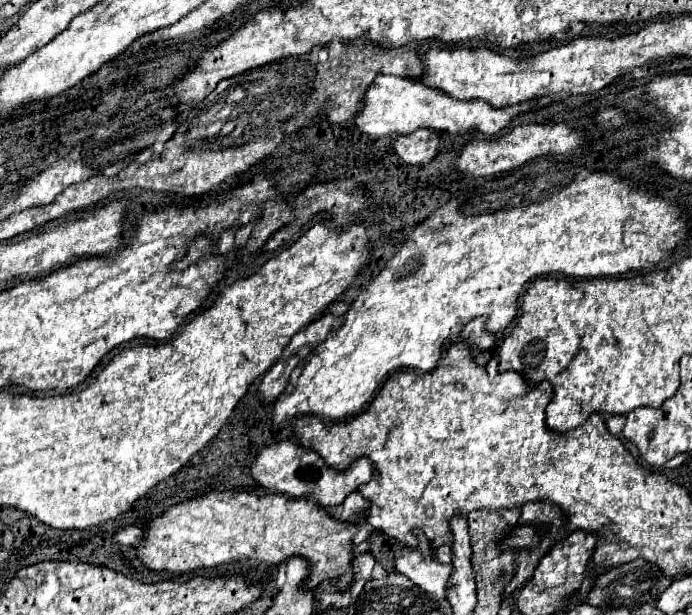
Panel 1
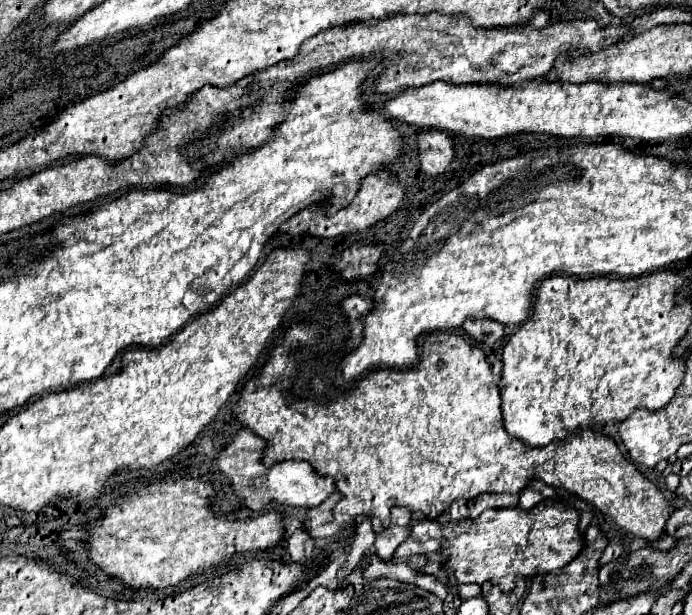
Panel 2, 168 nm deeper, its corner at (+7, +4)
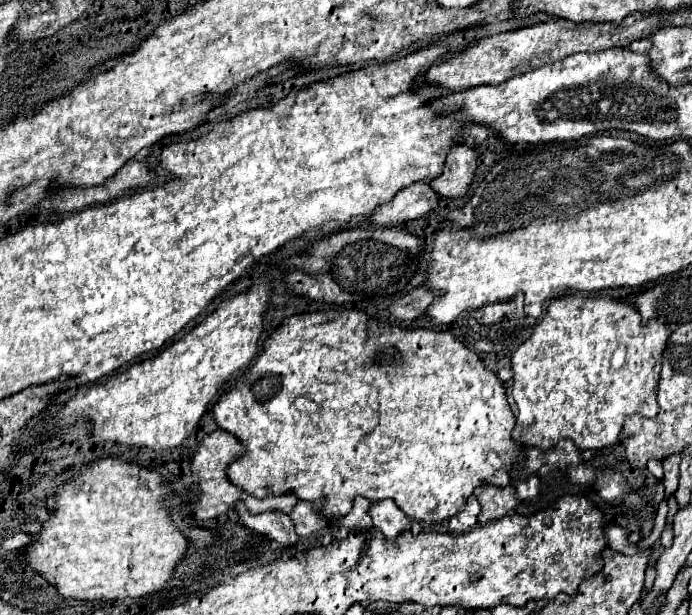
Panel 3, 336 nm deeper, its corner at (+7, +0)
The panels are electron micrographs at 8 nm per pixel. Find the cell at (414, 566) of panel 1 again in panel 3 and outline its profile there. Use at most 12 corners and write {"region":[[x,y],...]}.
{"region":[[392,499],[370,507],[374,527],[386,539],[410,529],[410,519]]}

